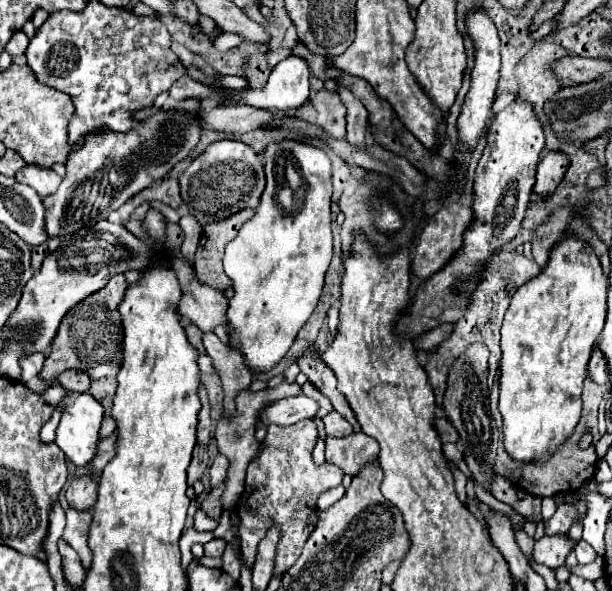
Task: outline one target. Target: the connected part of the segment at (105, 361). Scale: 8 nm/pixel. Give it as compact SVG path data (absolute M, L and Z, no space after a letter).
M124 274L112 276L108 286L90 294L74 308L70 308L58 326L58 332L50 344L50 356L44 362L44 378L52 378L52 382L58 378L60 372L68 368L84 370L90 376L88 394L92 394L104 406L104 422L100 428L102 438L106 438L116 430L116 422L110 410L112 410L112 398L116 392L116 374L122 362L122 340L124 340L118 304L122 302L126 288L128 288L128 282Z

